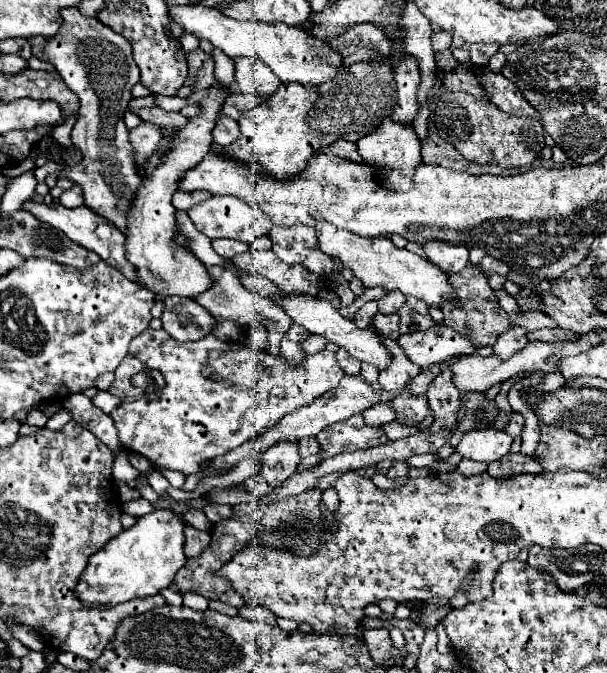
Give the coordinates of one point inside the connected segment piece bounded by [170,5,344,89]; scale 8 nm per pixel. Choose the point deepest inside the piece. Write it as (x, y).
(296, 57)

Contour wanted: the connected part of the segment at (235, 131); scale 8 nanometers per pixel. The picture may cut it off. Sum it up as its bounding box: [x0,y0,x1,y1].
[214,115,240,147]

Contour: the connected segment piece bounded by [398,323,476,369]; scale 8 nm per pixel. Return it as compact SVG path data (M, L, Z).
M440 323L426 331L400 335L398 343L406 351L410 361L422 369L430 367L432 363L446 361L450 357L472 355L476 351L470 339L462 337L458 331Z

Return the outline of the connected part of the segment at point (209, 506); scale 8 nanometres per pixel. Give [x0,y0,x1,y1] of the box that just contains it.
[204,503,232,523]

